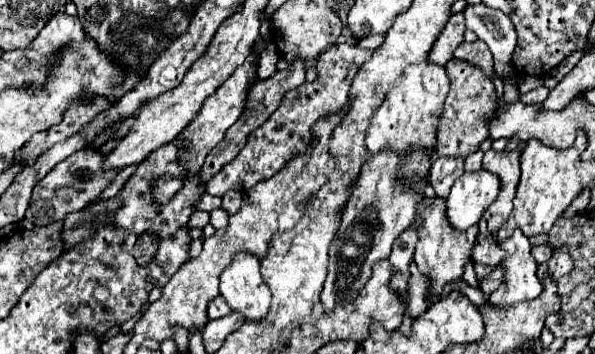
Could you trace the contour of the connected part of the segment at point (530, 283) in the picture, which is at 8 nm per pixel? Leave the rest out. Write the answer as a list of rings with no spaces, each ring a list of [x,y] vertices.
[[[515,231],[507,241],[497,243],[507,251],[507,257],[501,263],[507,273],[503,285],[489,295],[489,303],[505,309],[515,303],[537,299],[543,293],[543,285],[535,275],[537,261],[531,255],[529,239],[521,231]]]

